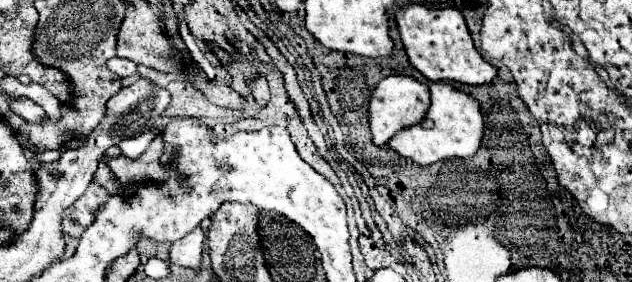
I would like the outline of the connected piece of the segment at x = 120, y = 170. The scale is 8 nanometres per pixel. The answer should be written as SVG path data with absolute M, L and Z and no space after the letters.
M156 136L156 140L148 146L148 150L140 158L130 160L126 156L116 156L116 158L108 158L106 164L120 184L142 182L142 180L160 182L170 176L168 168L162 166L160 160L162 152L164 152L164 140L162 136Z

